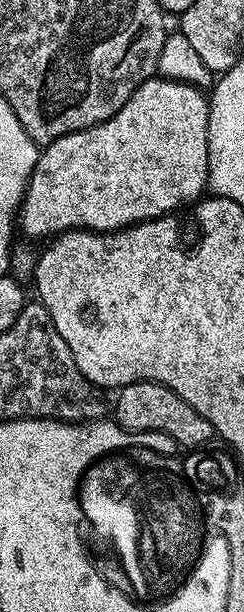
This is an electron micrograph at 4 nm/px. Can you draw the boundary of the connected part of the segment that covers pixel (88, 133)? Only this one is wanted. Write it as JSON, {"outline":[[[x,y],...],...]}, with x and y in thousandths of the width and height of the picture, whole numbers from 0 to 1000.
{"outline":[[[635,126],[590,132],[508,165],[508,172],[443,198],[410,204],[377,204],[361,211],[328,211],[311,217],[279,217],[230,230],[184,235],[168,242],[139,281],[123,286],[123,299],[107,304],[107,317],[90,320],[82,340],[82,371],[111,377],[139,391],[172,391],[184,384],[234,386],[258,377],[348,374],[361,377],[496,377],[508,371],[541,371],[553,364],[586,364],[598,358],[652,358],[660,351],[689,351],[824,324],[848,310],[852,301],[852,185],[861,183],[857,160],[787,136],[754,136],[721,129]]]}

